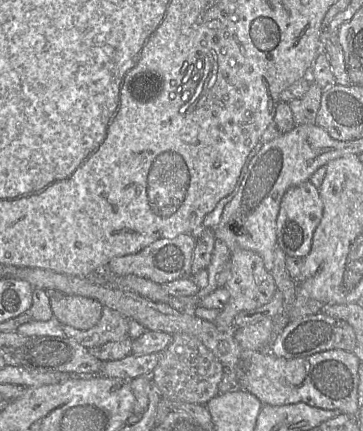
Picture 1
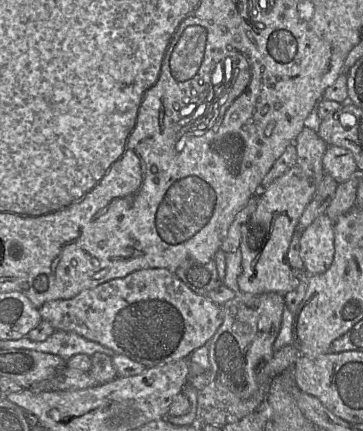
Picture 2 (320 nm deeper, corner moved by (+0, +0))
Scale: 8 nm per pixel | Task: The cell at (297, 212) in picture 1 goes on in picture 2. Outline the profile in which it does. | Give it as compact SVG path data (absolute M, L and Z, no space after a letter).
M326 213L317 216L301 233L300 255L309 275L325 272L335 254L334 222Z

